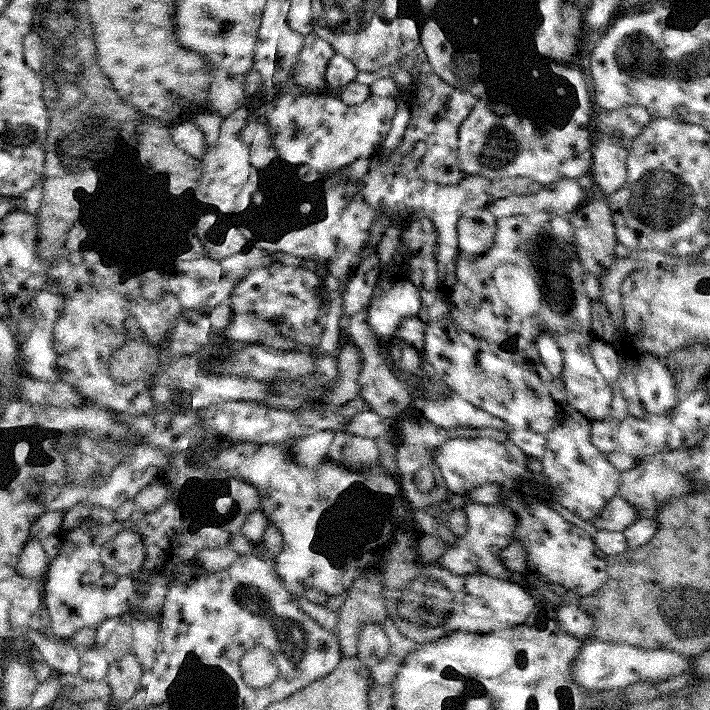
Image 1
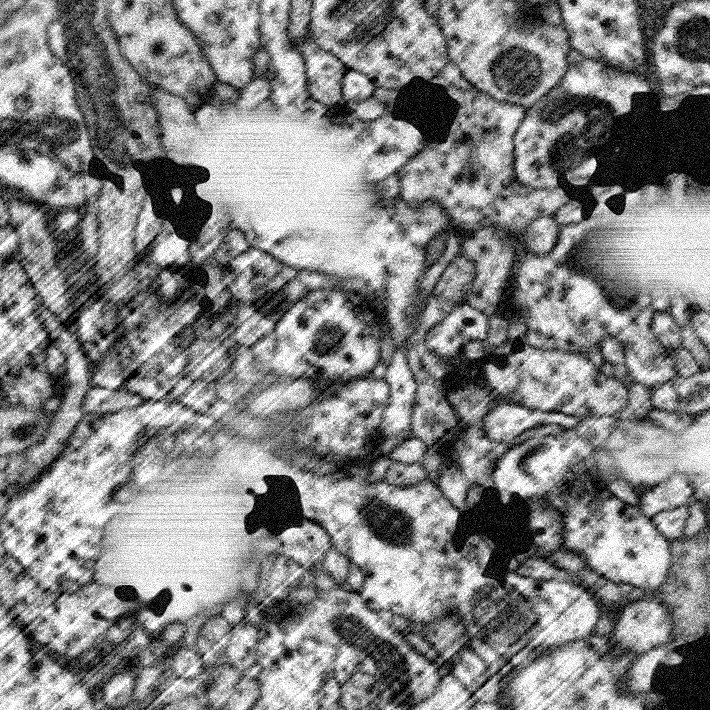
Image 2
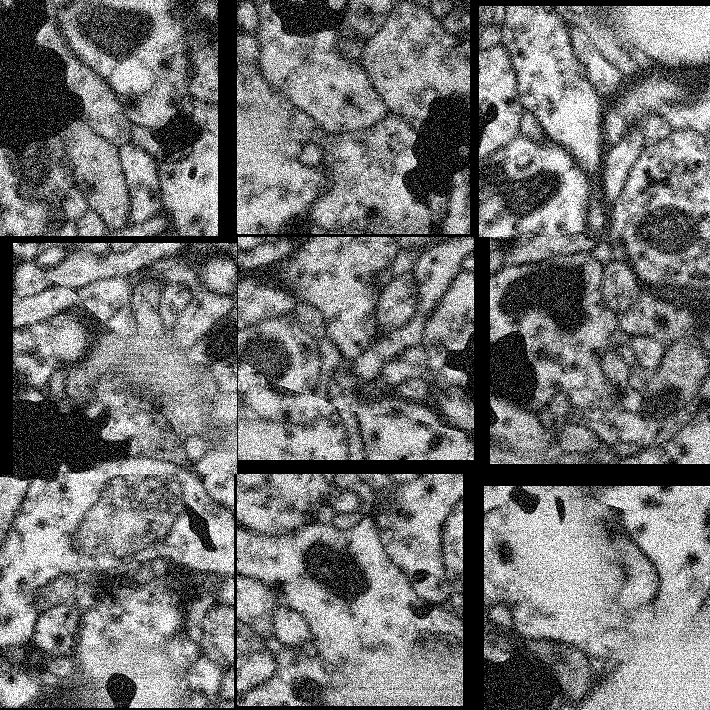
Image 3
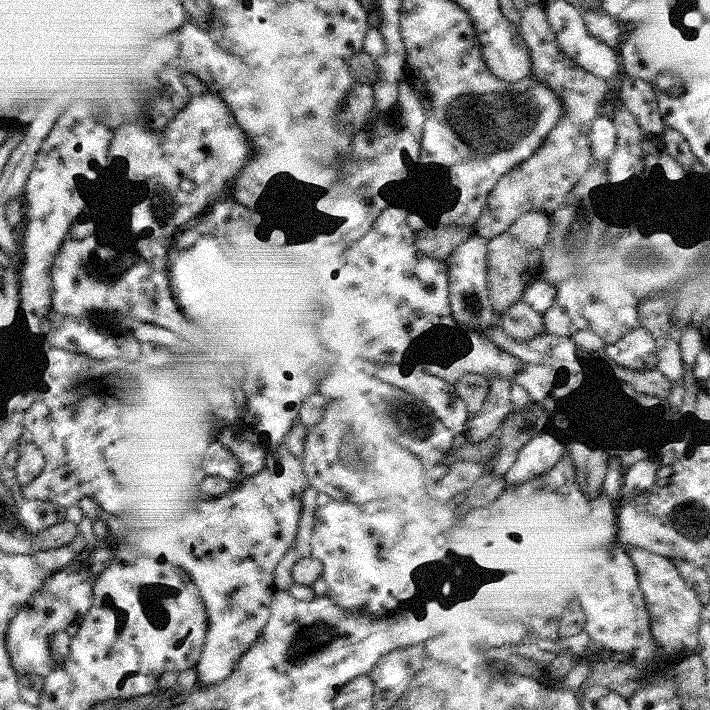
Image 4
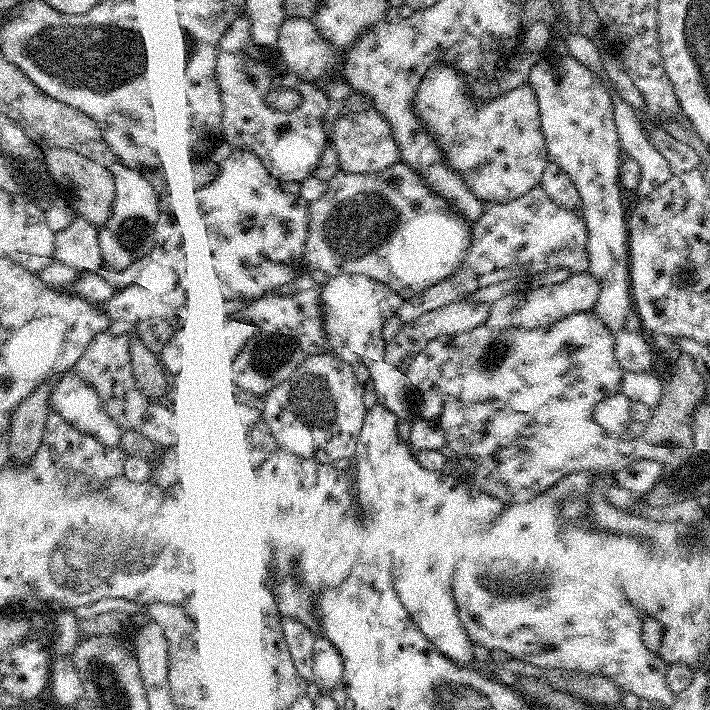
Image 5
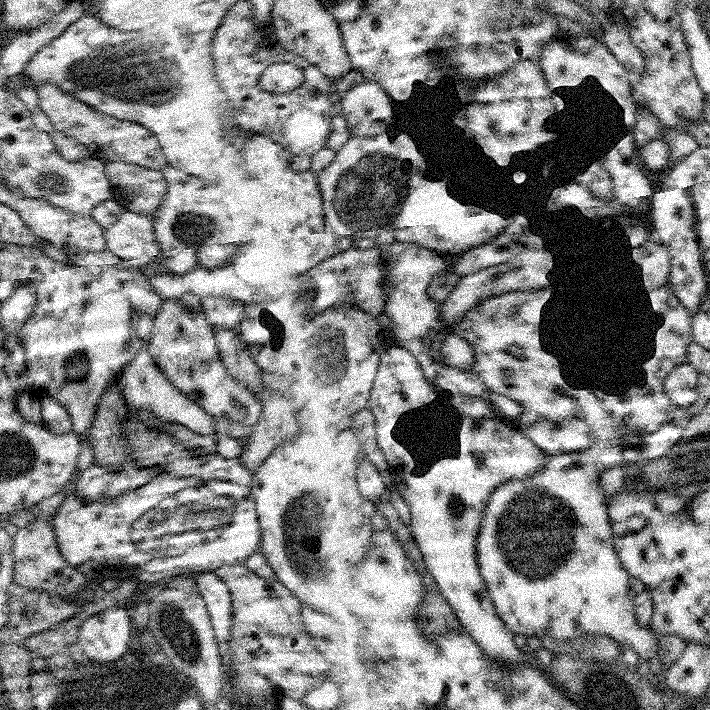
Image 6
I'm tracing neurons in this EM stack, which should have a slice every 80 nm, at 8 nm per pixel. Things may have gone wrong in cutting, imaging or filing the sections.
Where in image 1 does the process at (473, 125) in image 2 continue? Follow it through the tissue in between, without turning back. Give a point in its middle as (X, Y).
(421, 176)

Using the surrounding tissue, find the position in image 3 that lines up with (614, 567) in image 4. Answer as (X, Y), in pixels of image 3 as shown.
(43, 489)

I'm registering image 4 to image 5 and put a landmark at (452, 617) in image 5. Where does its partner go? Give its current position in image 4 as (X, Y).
(211, 651)

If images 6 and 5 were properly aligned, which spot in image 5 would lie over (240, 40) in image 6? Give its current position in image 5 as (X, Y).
(243, 53)

